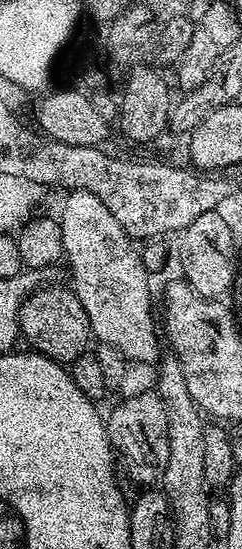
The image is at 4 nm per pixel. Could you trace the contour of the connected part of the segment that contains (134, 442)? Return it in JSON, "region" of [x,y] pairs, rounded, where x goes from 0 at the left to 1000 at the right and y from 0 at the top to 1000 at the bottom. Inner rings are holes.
{"region":[[[645,712],[566,714],[554,721],[525,723],[504,736],[475,738],[467,752],[442,758],[442,778],[450,781],[450,807],[467,811],[496,843],[517,847],[558,882],[570,885],[645,883],[632,880],[645,874],[653,880],[682,865],[690,834],[707,827],[707,812],[690,798],[690,747]]]}

